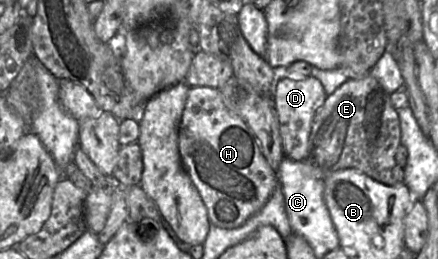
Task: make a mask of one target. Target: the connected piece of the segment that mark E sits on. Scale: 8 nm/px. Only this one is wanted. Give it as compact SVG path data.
M369 74L348 79L319 107L313 117L304 161L325 179L333 172L354 168L372 179L393 186L404 182L404 168L395 160L401 128L390 94Z

